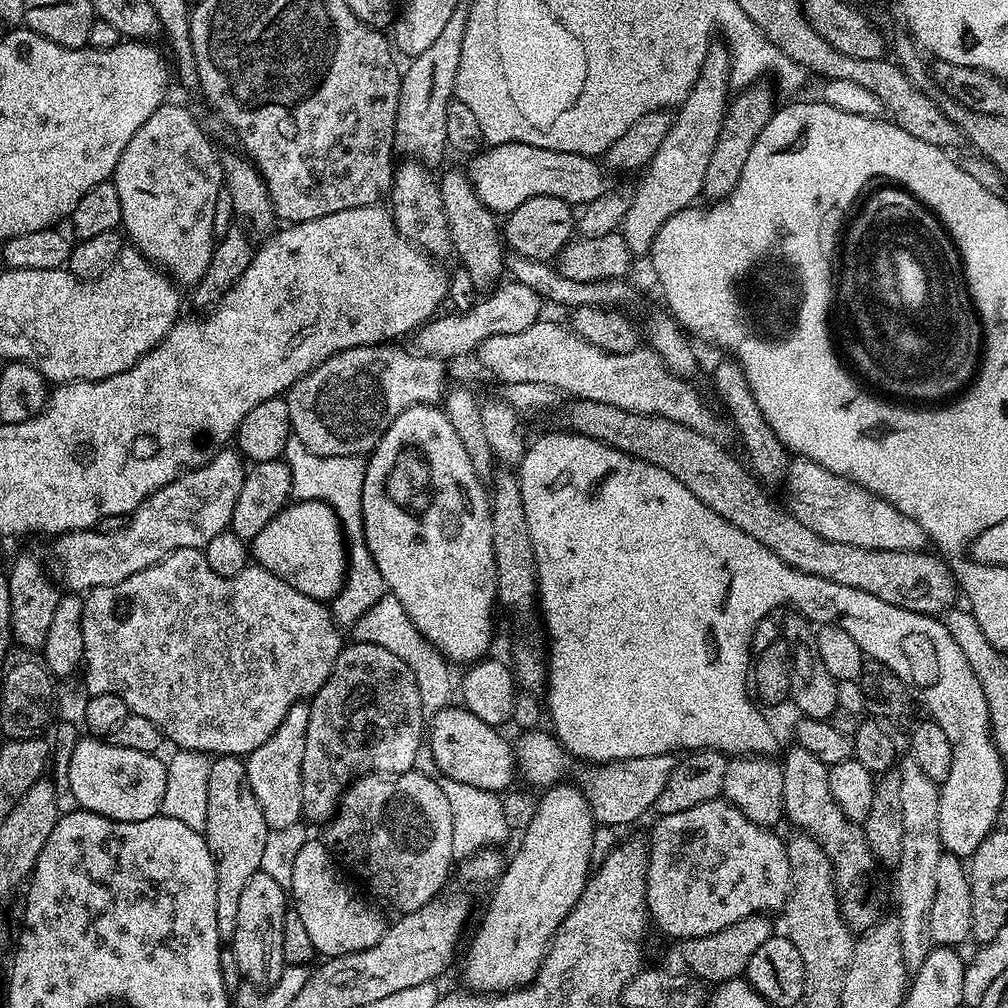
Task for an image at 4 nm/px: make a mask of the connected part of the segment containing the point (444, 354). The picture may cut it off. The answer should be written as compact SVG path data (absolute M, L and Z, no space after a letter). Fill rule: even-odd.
M500 288L495 289L491 294L477 299L476 305L468 312L451 314L452 316L437 315L411 333L411 351L417 352L420 356L433 356L445 362L451 362L455 356L468 356L477 351L486 338L498 334L519 334L522 330L522 318L518 316L518 306L510 304L506 300L506 292Z

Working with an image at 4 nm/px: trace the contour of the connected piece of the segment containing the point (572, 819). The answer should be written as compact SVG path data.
M568 783L552 785L537 799L534 818L530 818L530 826L526 826L519 837L520 852L510 856L505 863L503 875L494 886L492 902L468 948L468 957L464 960L464 980L468 983L465 985L473 992L511 992L532 983L552 945L558 926L566 914L570 914L574 902L578 902L586 886L594 864L592 843L596 840L598 825L592 819L592 811L583 791L575 783Z

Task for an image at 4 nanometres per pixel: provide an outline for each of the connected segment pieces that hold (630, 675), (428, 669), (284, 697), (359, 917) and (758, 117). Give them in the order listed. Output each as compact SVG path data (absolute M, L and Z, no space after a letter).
M559 430L560 432L548 432L545 436L540 436L536 441L531 441L530 450L524 456L524 460L518 465L518 475L520 478L520 489L522 490L522 502L526 506L526 514L530 517L528 525L530 526L530 538L534 542L534 554L536 555L536 583L538 585L538 608L542 613L542 624L548 627L548 640L546 636L546 659L548 662L548 678L546 681L546 716L552 719L550 725L551 731L554 733L560 745L564 747L565 752L569 756L580 760L592 760L593 765L611 764L614 760L629 760L630 758L642 758L643 756L662 756L665 754L680 754L685 750L715 750L725 754L731 753L733 757L747 756L768 756L770 750L767 744L772 740L772 728L768 725L768 720L752 705L753 697L750 695L750 665L754 660L752 650L752 635L754 634L754 626L758 626L758 622L762 618L773 615L774 609L780 608L787 602L788 596L792 596L788 600L788 604L792 610L799 610L806 603L805 597L800 597L797 594L796 578L804 578L804 573L796 568L790 567L786 562L782 562L782 558L778 558L778 554L774 554L768 548L761 544L756 545L753 540L749 540L746 534L742 534L742 530L738 530L738 526L734 526L730 522L726 522L726 518L722 518L718 514L714 514L714 510L710 510L710 506L706 506L698 498L694 498L694 494L690 494L690 490L686 490L686 486L678 484L674 474L666 474L666 470L662 470L658 466L654 466L645 460L639 460L633 456L628 456L624 452L620 452L616 448L606 446L602 442L598 442L594 438L586 438L579 434L573 434L568 430Z
M386 592L370 608L366 614L352 626L352 636L355 643L380 646L389 650L392 654L402 658L415 675L418 690L422 699L422 706L425 715L433 716L440 709L449 707L452 703L452 694L456 692L456 686L452 684L449 663L440 655L435 647L414 626L409 615L402 607L402 602L392 593Z
M183 548L174 550L166 558L162 558L154 566L146 570L138 570L138 574L130 574L117 584L98 586L91 589L83 597L82 610L82 642L84 643L84 662L82 677L84 676L85 693L88 696L98 694L118 694L122 702L126 702L129 713L142 718L150 718L154 726L164 733L165 741L173 740L177 749L188 749L194 752L215 754L216 756L247 757L249 752L262 746L274 730L286 718L290 706L307 701L316 695L321 686L330 678L334 670L334 662L338 662L338 654L342 647L340 641L341 629L336 619L332 617L331 607L327 603L310 598L294 586L282 582L274 573L259 566L249 566L233 576L218 574L208 564L203 551L198 548Z
M316 838L309 839L302 850L298 850L298 858L290 861L291 903L298 918L302 918L306 925L317 953L324 958L366 950L374 946L378 938L382 938L386 927L386 920L348 885L349 877L339 867L332 868L332 864L334 865L332 853Z
M757 82L751 88L745 88L735 93L724 114L722 130L718 134L718 142L714 146L714 154L710 154L710 166L706 166L703 199L708 202L723 202L732 195L734 186L738 186L738 178L742 178L742 166L748 164L750 150L754 150L754 142L758 142L758 134L770 122L772 113L778 107L778 101L772 97L773 89L767 88L767 83Z

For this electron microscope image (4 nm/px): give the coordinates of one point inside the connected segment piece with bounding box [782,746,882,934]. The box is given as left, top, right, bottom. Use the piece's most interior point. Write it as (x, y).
(808, 803)

